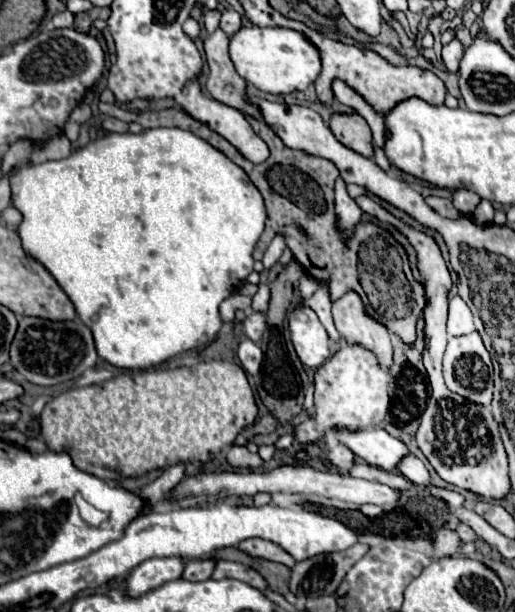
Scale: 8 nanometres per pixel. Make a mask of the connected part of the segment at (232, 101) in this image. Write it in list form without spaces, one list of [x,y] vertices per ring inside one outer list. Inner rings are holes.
[[[217,28],[213,34],[207,34],[205,54],[209,64],[209,78],[205,82],[205,88],[215,100],[261,118],[259,110],[245,100],[245,80],[233,68],[227,46],[229,36],[221,28]]]

